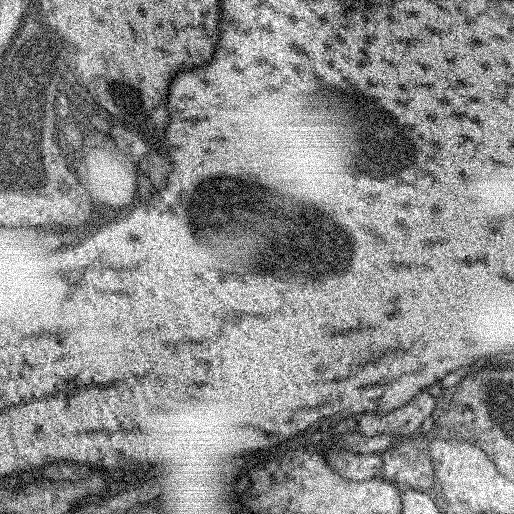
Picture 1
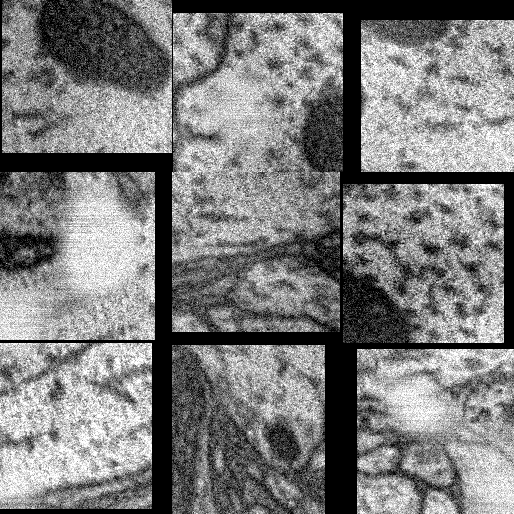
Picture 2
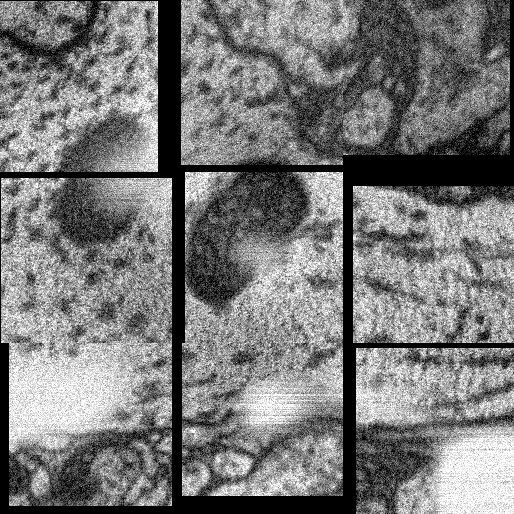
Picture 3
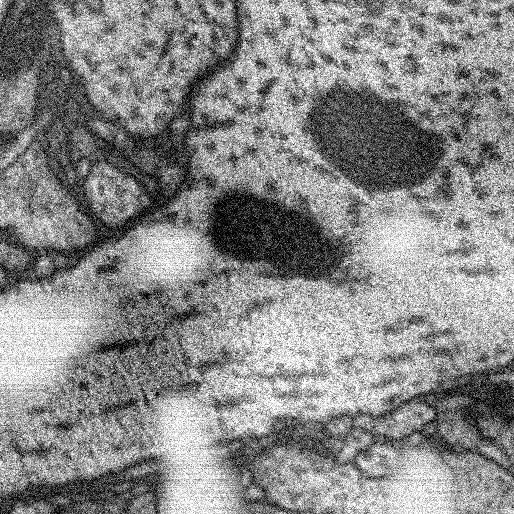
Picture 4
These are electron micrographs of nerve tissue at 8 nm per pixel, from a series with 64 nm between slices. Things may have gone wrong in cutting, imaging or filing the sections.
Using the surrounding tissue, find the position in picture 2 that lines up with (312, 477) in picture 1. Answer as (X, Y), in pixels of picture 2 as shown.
(301, 279)

